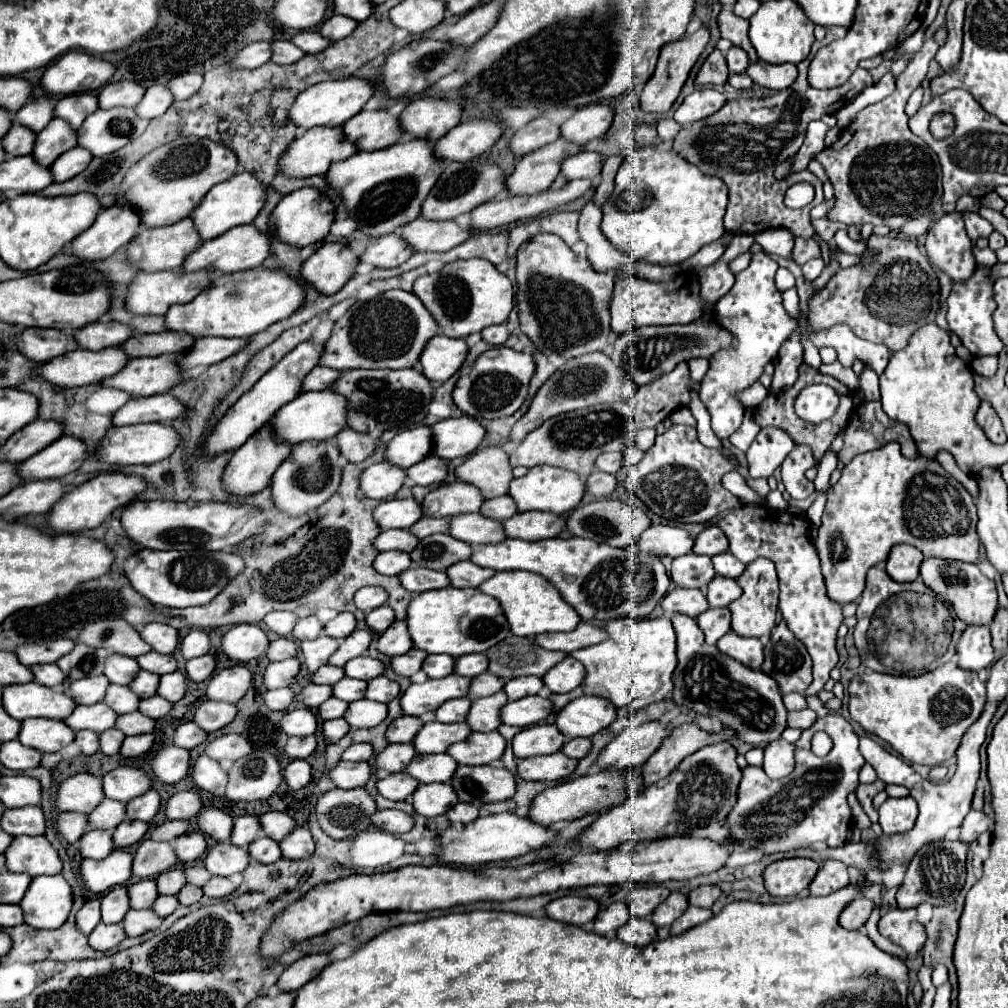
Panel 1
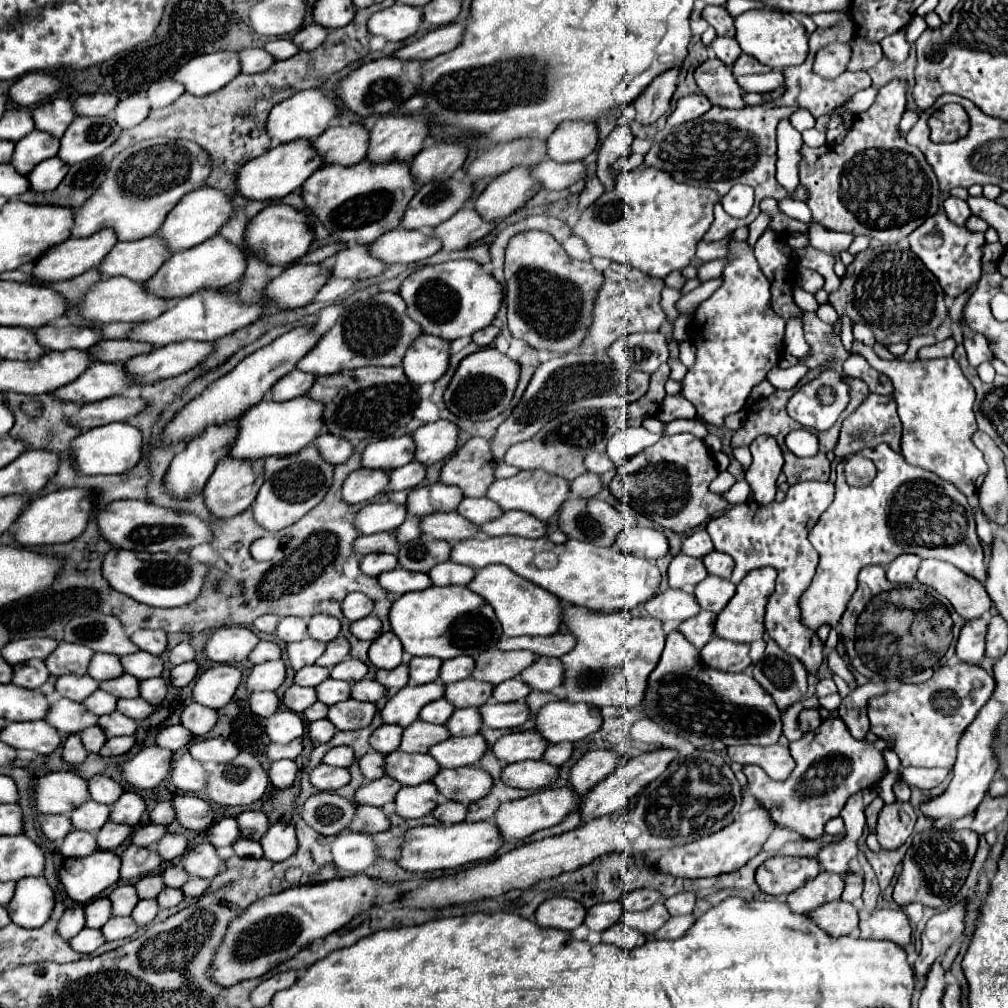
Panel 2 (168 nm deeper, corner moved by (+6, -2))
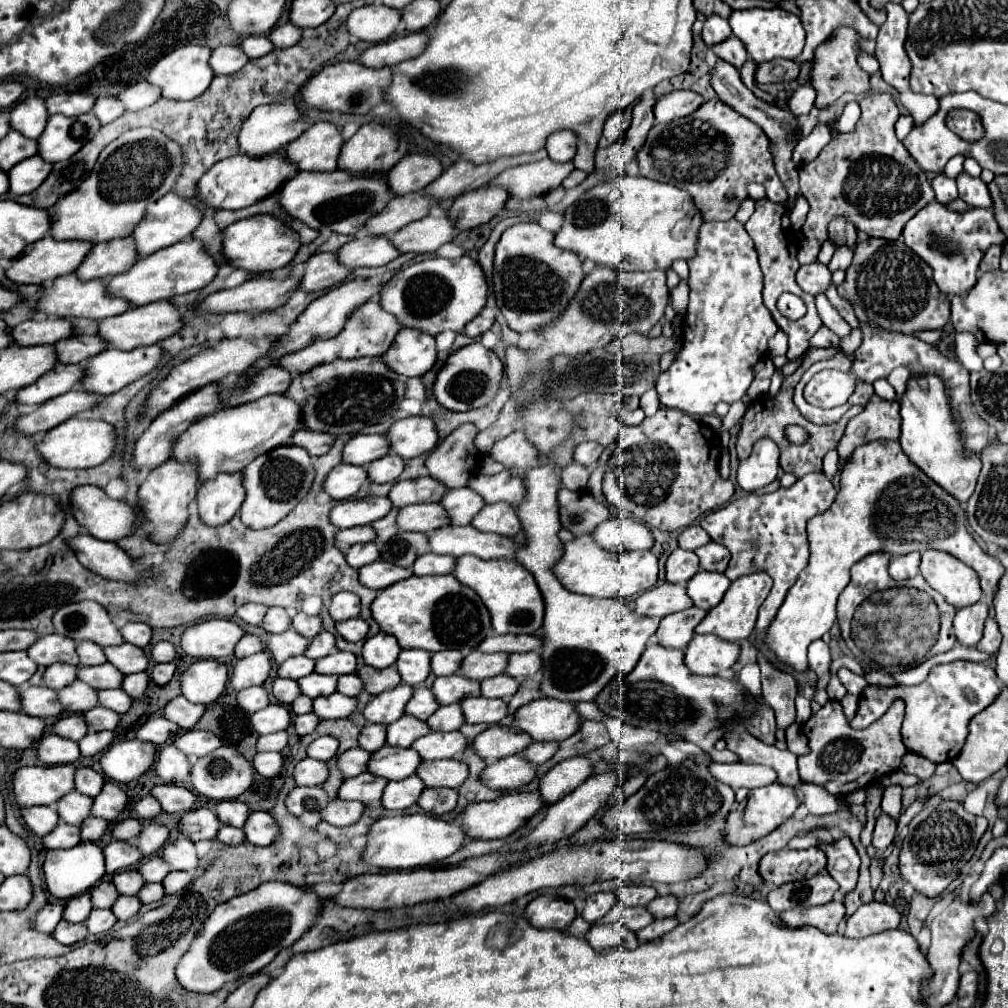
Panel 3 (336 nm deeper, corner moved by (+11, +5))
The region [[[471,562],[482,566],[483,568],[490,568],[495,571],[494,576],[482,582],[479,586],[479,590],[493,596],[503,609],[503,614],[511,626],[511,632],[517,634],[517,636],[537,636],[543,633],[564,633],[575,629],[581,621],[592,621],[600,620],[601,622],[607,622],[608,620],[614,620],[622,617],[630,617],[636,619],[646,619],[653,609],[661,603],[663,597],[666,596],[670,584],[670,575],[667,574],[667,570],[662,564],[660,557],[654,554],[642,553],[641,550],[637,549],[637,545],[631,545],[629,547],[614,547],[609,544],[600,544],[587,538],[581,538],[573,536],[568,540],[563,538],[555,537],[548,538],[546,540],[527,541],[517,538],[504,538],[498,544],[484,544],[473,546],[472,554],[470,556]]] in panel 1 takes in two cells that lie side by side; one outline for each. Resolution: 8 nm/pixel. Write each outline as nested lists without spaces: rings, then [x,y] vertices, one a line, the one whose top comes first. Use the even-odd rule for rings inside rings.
[[[575,535],[568,540],[555,537],[537,541],[506,537],[498,544],[473,546],[470,559],[477,566],[490,568],[493,571],[522,570],[542,576],[557,588],[565,602],[575,608],[582,621],[607,622],[622,617],[646,619],[668,593],[671,580],[660,557],[642,553],[637,549],[637,545],[614,547]]]
[[[522,570],[495,571],[494,576],[482,582],[479,590],[493,596],[503,609],[503,614],[517,636],[537,636],[543,633],[564,633],[575,629],[582,618],[573,606],[565,602],[557,588],[533,572]]]

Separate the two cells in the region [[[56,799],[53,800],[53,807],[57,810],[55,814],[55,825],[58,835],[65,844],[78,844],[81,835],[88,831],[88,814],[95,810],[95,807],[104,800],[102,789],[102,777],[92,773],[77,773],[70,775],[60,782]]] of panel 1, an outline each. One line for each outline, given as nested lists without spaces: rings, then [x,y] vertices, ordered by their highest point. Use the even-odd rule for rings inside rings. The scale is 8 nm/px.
[[[77,773],[60,782],[53,807],[57,812],[90,814],[104,800],[102,777],[92,773]]]
[[[57,812],[55,825],[58,835],[65,844],[78,844],[81,835],[88,831],[88,815],[79,812]]]

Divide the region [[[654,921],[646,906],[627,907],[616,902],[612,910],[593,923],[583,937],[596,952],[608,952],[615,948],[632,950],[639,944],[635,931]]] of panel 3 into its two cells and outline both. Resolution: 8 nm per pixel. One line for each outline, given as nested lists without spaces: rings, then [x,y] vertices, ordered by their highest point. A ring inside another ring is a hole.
[[[616,902],[612,910],[608,911],[606,915],[600,918],[599,921],[596,921],[596,923],[593,923],[593,925],[619,922],[630,929],[630,931],[635,932],[647,927],[654,921],[653,915],[649,913],[646,906],[627,907],[623,903]]]
[[[619,922],[593,925],[583,937],[596,952],[608,952],[615,948],[632,950],[639,944],[635,932]]]

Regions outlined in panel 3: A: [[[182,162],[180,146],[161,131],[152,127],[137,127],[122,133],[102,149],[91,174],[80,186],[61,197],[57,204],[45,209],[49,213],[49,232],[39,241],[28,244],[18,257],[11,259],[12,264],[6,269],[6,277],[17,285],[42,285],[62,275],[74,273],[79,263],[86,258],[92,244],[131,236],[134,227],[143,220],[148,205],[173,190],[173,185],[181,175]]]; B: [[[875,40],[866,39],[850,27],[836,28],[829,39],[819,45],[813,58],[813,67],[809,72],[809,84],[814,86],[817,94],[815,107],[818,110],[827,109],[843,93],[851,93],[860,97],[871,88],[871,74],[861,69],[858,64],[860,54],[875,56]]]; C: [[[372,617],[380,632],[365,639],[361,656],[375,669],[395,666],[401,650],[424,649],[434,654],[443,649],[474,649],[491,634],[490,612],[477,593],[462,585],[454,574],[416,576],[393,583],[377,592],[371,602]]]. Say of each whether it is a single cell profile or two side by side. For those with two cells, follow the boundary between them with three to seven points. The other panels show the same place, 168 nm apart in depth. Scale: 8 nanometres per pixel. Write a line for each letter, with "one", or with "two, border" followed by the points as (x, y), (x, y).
A: two, border (44, 236), (52, 236), (58, 240), (87, 240), (91, 244)
B: one
C: two, border (380, 632), (391, 634), (401, 649)

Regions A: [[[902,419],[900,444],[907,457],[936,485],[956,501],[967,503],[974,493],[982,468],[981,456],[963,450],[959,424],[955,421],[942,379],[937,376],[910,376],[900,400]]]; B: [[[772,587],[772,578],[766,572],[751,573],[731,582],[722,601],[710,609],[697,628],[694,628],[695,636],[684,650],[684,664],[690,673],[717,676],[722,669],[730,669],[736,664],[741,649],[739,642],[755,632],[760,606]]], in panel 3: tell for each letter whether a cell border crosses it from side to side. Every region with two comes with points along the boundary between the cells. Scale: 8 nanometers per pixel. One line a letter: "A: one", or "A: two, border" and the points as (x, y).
A: one
B: two, border (695, 634), (713, 634), (726, 640), (738, 642)

